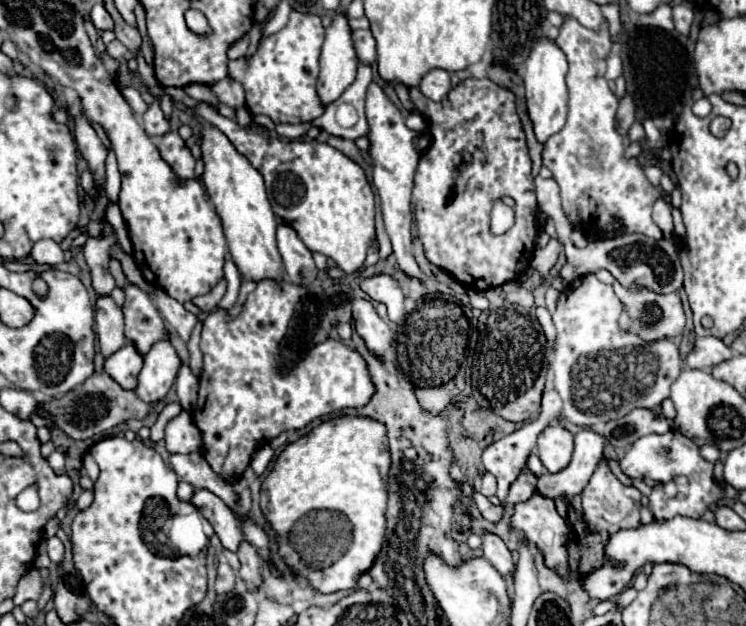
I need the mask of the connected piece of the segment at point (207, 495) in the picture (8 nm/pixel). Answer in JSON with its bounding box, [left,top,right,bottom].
[193,490,243,552]

